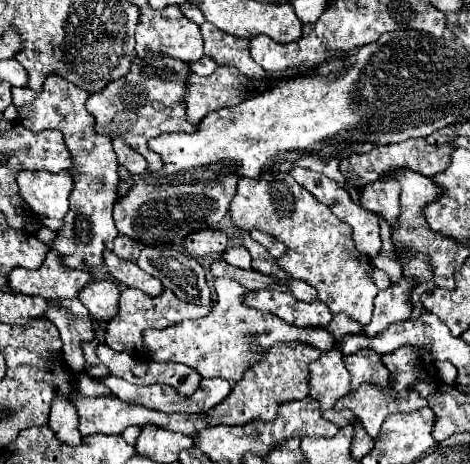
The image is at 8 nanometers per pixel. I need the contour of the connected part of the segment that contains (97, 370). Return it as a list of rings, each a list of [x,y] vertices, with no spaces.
[[[97,340],[83,344],[83,348],[89,348],[89,374],[97,378],[101,374],[109,374],[109,370],[105,370],[105,366],[101,366],[101,362],[97,362],[97,354],[95,354],[93,346],[97,346]]]

